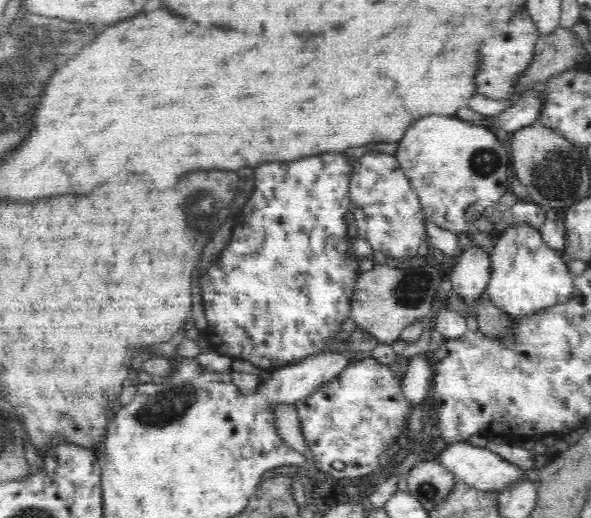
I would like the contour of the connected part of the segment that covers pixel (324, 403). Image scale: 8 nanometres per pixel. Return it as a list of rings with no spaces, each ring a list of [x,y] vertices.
[[[373,356],[355,361],[339,374],[334,380],[323,384],[313,395],[297,401],[294,407],[301,423],[301,432],[312,456],[310,463],[324,472],[327,477],[335,480],[339,478],[355,478],[365,476],[380,467],[381,454],[389,444],[395,442],[399,432],[403,430],[412,416],[411,405],[403,395],[402,378],[405,370],[393,366],[393,363],[381,364]]]

